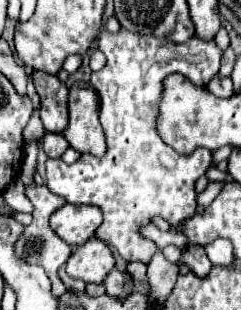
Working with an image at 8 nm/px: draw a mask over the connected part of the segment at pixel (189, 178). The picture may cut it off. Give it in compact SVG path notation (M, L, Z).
M125 28L117 34L101 32L99 50L107 56L107 64L103 70L91 74L91 86L99 94L107 154L103 158L83 154L73 164L47 160L47 188L71 204L93 204L101 208L103 224L97 228L95 236L111 244L127 262L139 260L147 264L159 248L141 234L141 228L151 224L155 216L167 222L183 222L193 216L197 208L195 182L205 176L211 166L207 148L199 148L191 156L179 156L159 138L157 118L163 80L169 74L183 74L193 84L207 86L207 80L219 72L221 50L213 40L203 42L191 38L189 42L175 44L127 32Z

